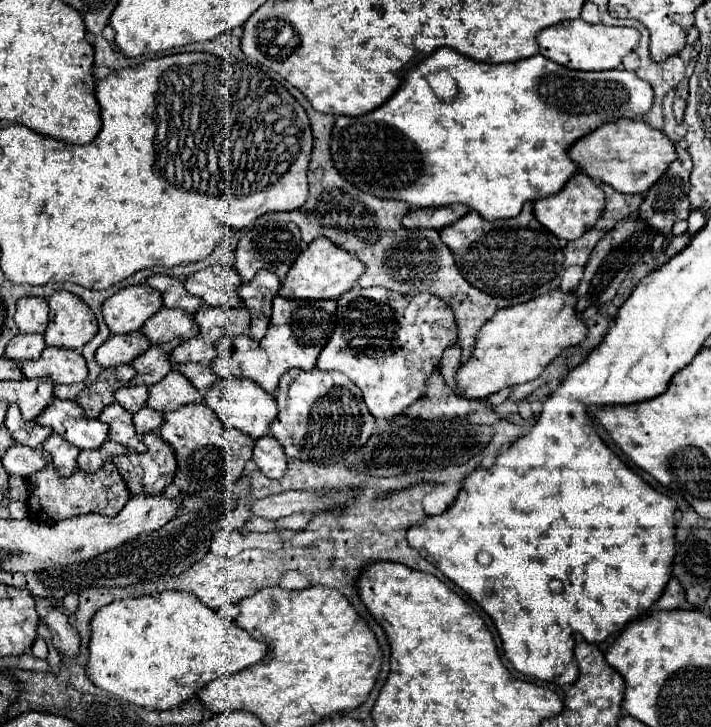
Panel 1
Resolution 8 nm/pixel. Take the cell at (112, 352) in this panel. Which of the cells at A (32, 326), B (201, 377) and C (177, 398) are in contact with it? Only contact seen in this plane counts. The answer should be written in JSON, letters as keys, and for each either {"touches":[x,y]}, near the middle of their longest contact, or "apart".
{"A":"apart","B":"apart","C":"apart"}

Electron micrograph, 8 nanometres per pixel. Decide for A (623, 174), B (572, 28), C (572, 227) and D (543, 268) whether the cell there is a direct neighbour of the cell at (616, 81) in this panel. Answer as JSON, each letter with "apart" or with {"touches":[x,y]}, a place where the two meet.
{"A":{"touches":[594,131]},"B":{"touches":[576,69]},"C":{"touches":[559,190]},"D":{"touches":[501,218]}}

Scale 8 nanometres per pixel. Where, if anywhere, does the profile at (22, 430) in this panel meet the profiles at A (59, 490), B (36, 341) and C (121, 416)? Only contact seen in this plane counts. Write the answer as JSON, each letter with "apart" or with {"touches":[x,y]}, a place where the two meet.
{"A":"apart","B":"apart","C":"apart"}

